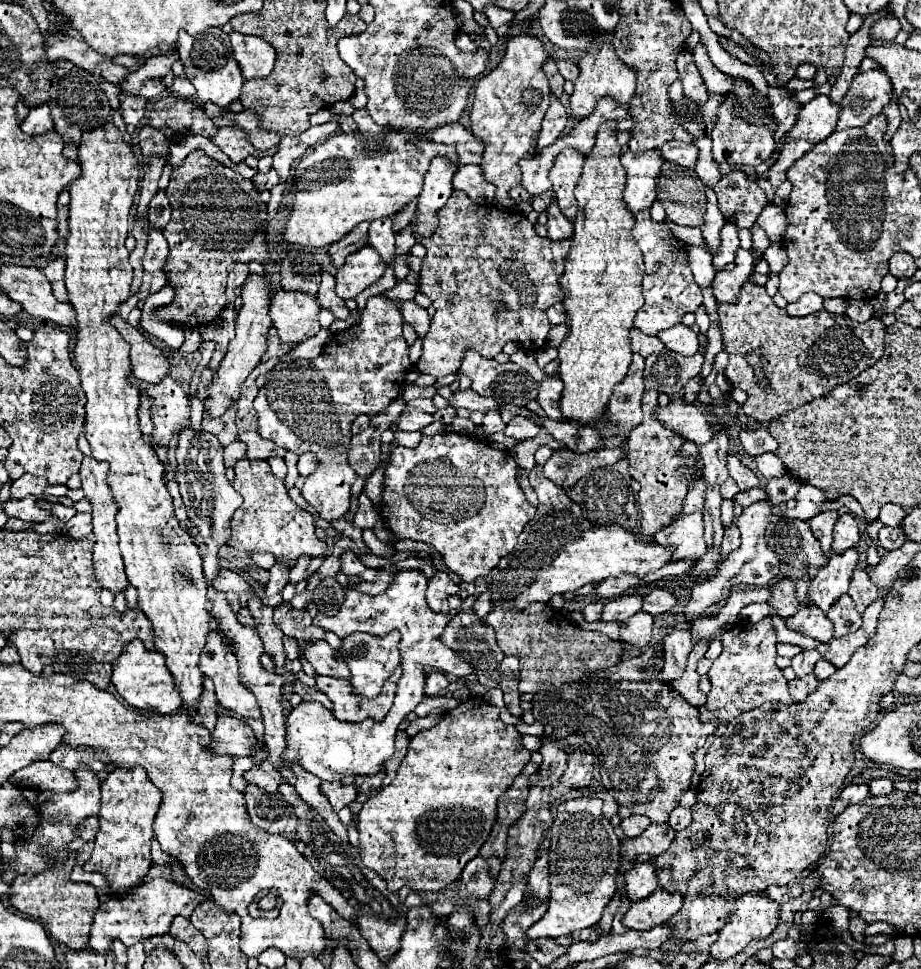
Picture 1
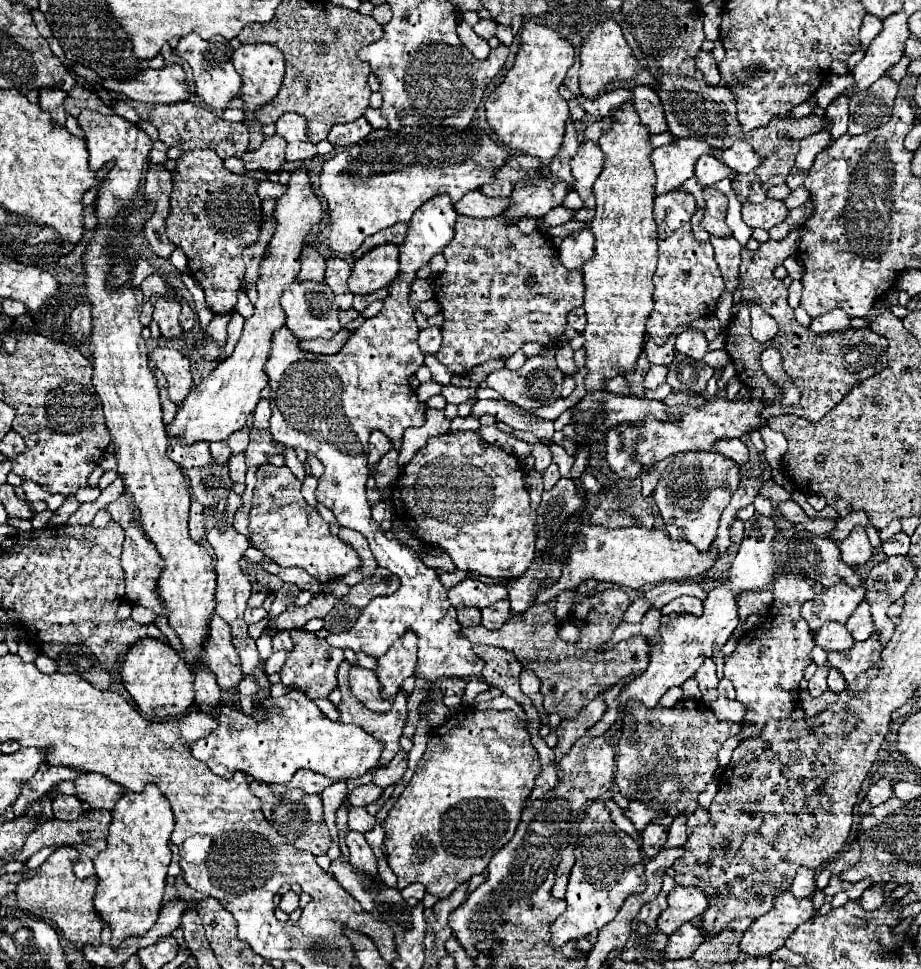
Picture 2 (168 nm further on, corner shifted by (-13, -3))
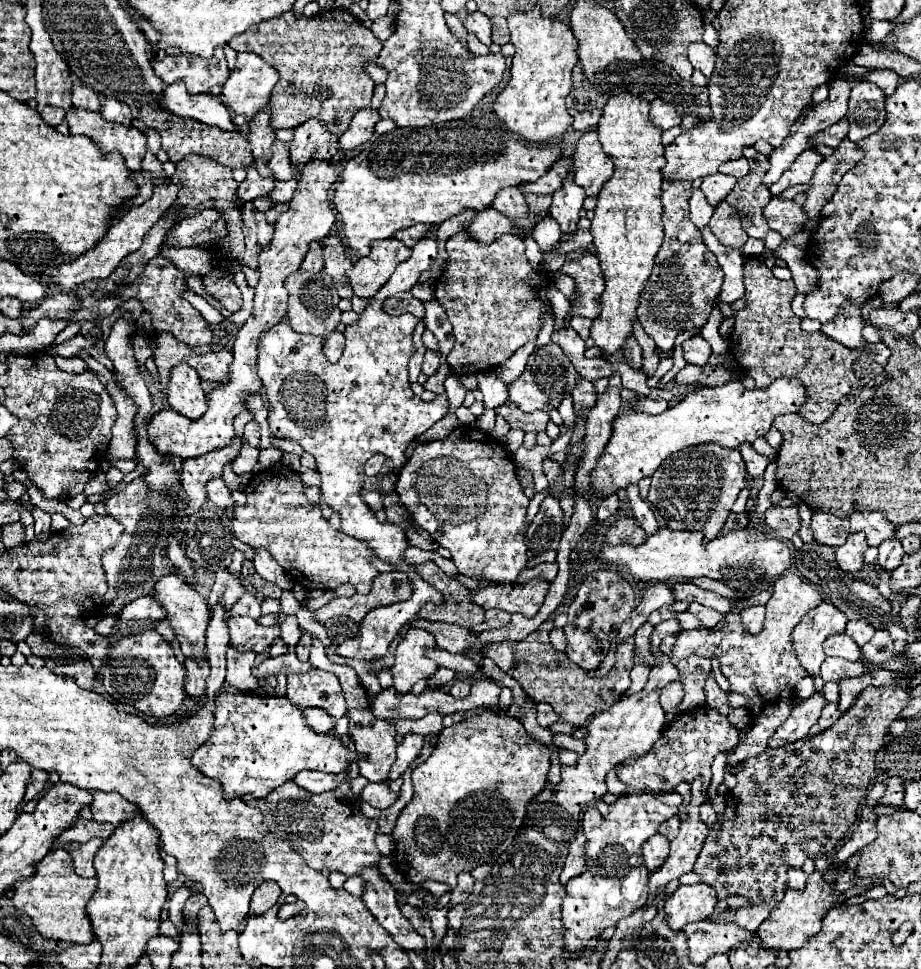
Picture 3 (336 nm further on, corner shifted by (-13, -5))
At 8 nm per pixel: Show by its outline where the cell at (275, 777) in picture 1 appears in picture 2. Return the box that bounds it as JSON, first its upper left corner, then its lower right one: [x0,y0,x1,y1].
[270,769,332,793]

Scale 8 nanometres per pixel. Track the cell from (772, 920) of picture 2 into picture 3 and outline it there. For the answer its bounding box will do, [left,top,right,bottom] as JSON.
[756,871,844,951]

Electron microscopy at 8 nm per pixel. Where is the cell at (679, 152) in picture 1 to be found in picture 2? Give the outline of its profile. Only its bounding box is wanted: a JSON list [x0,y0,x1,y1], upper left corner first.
[696,155,732,187]

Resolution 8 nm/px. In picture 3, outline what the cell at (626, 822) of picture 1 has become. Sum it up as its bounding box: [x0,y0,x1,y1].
[642,833,668,871]

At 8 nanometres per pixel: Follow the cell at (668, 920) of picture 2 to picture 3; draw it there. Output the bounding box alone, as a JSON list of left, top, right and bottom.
[664,883,716,931]

